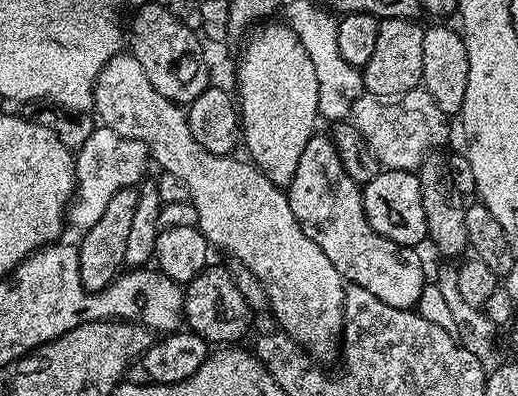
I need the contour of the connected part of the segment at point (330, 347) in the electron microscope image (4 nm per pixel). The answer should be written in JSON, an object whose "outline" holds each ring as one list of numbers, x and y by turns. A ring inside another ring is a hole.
{"outline":[[119,53,116,57,112,57,108,61,108,65,104,65,104,69,100,69,100,77,94,86,94,105,92,108,93,114,110,130,117,133,120,137,128,137,146,144,147,151,150,152,150,158,156,164,159,163,159,168,162,171,172,173,176,177,180,177,180,181,184,181,184,185,188,185,188,193,198,214,197,228,202,232,206,242,211,248,222,251,227,251,227,256,230,259,238,259,244,265,248,265,248,269,252,269,252,273,256,273,256,277,264,285,266,296,270,298,269,310,274,311,274,319,279,323,281,330,285,334,290,335,301,347,306,350,307,355,311,360,322,361,318,359,330,359,339,354,340,344,342,342,342,322,344,321,344,293,346,287,342,274,336,269,336,265,332,265,332,261,328,261,328,257,324,257,324,249,320,249,320,245,316,245,316,241,312,241,304,233,304,229,300,229,300,225,296,221,296,217,290,208,290,200,287,192,281,187,277,187,272,181,268,181,268,177,264,177,264,173,260,173,258,168,249,161,241,163,238,157,228,155,213,155,208,153,200,145,200,141,196,141,196,137,192,137,192,129,186,120,186,111,177,103,173,103,168,97,156,93,156,88,152,86,152,81,148,81,148,77,144,77,144,69,140,69,140,61,136,61,136,57,129,53]]}

